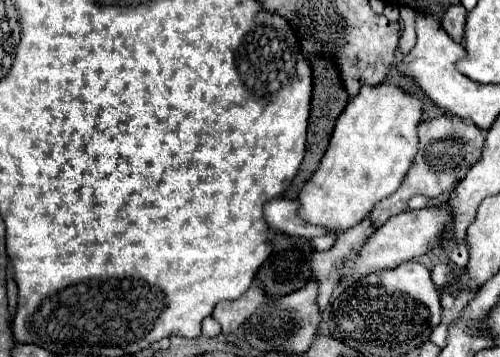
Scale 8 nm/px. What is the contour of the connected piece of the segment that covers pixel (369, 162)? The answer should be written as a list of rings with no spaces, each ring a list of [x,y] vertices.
[[[384,81],[376,87],[364,85],[356,97],[352,97],[336,121],[330,145],[310,181],[300,191],[300,217],[312,225],[324,225],[336,233],[346,231],[348,227],[360,223],[372,207],[384,197],[392,195],[408,171],[416,151],[418,151],[418,133],[416,127],[422,121],[422,101],[414,91],[406,91],[392,81]]]

